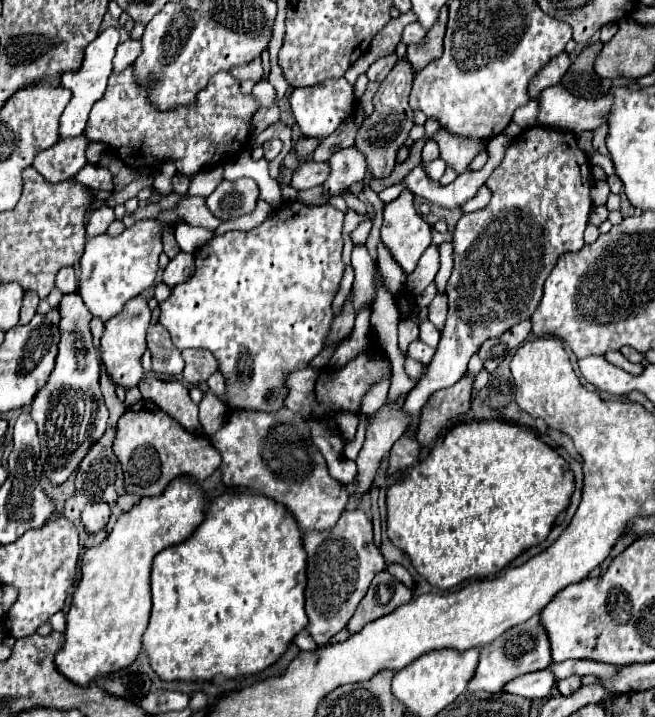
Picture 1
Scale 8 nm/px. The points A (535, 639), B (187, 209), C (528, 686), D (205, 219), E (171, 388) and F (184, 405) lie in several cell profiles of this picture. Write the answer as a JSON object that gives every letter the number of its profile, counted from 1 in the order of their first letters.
{"A":1,"B":2,"C":3,"D":2,"E":4,"F":4}

